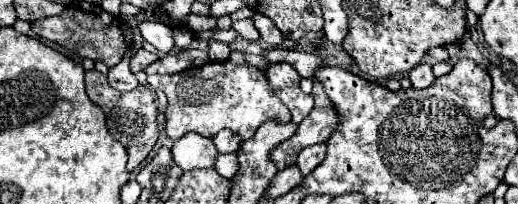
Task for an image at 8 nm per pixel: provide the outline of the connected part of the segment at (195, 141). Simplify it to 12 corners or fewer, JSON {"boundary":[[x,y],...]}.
{"boundary":[[188,133],[174,143],[172,157],[182,171],[214,167],[212,139]]}

